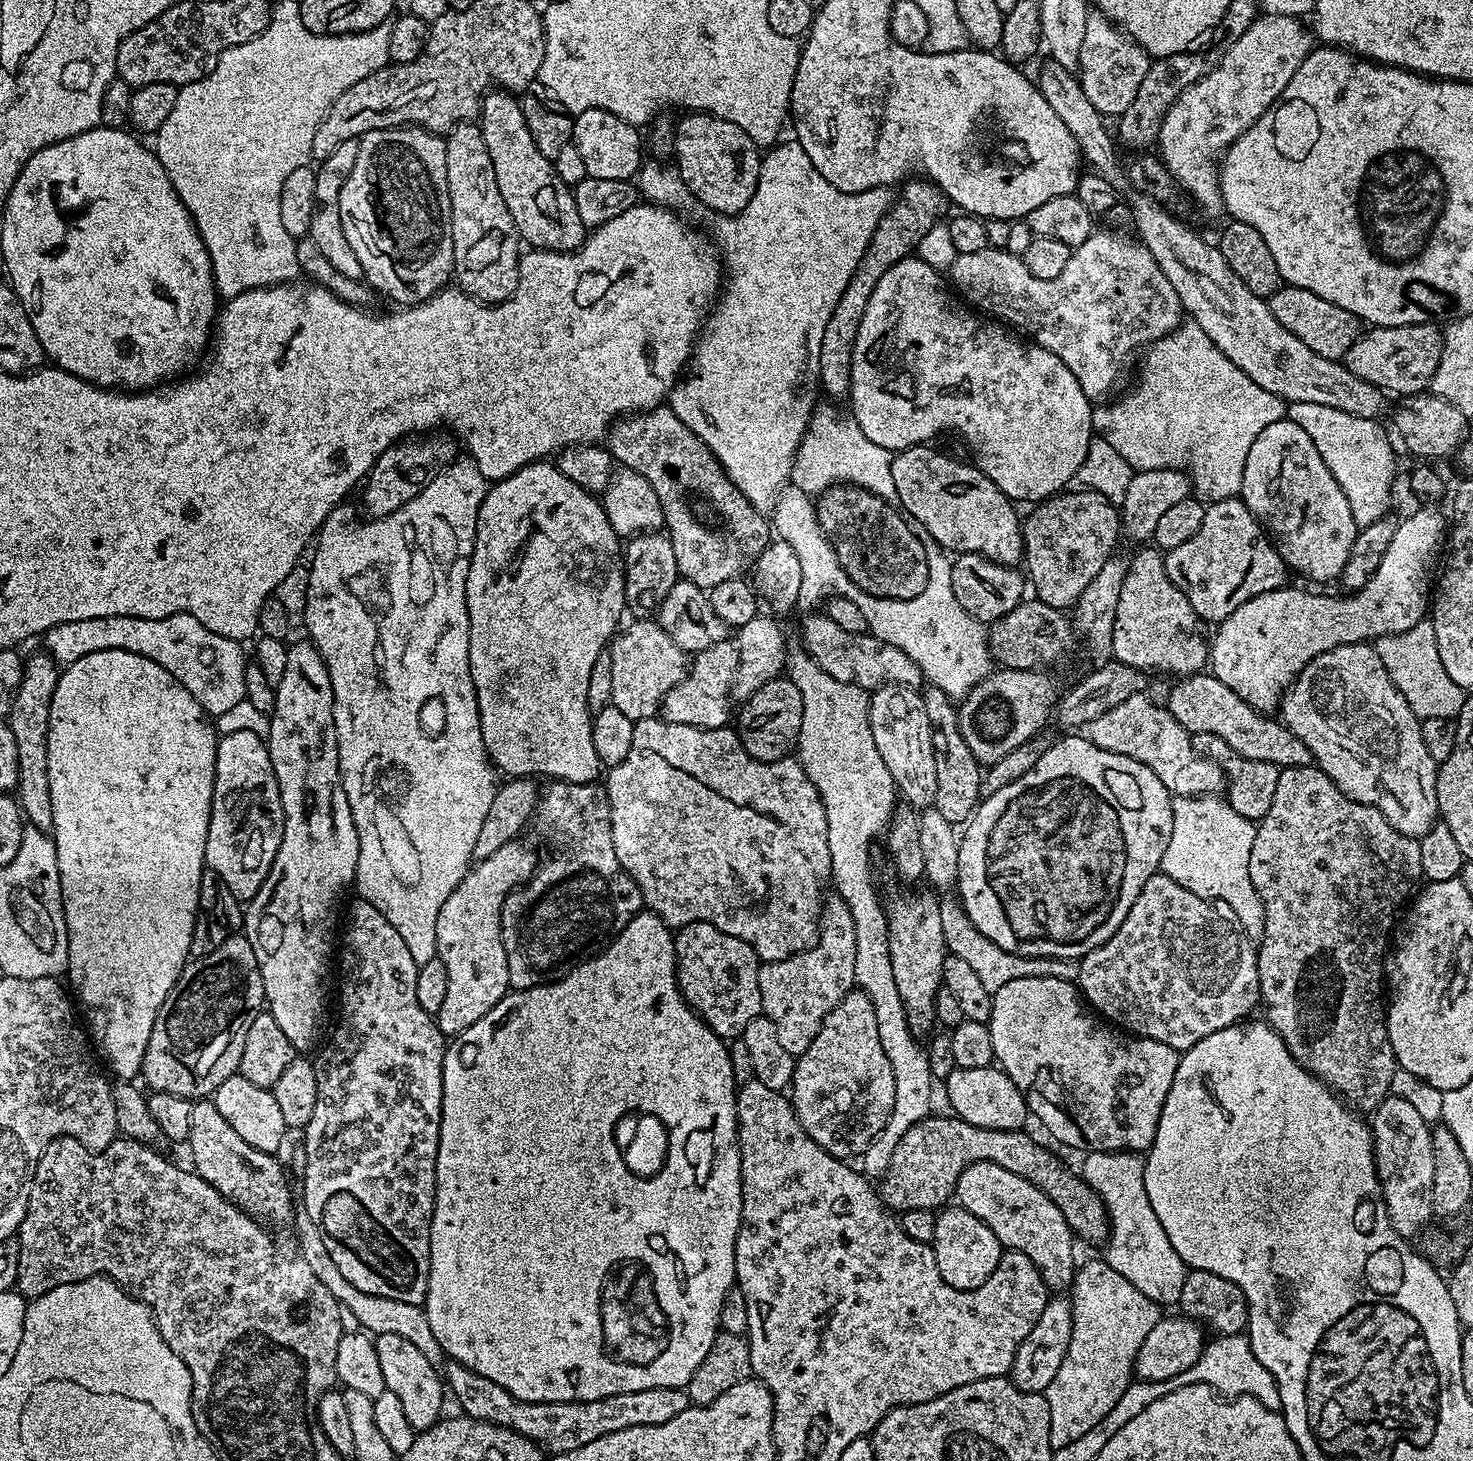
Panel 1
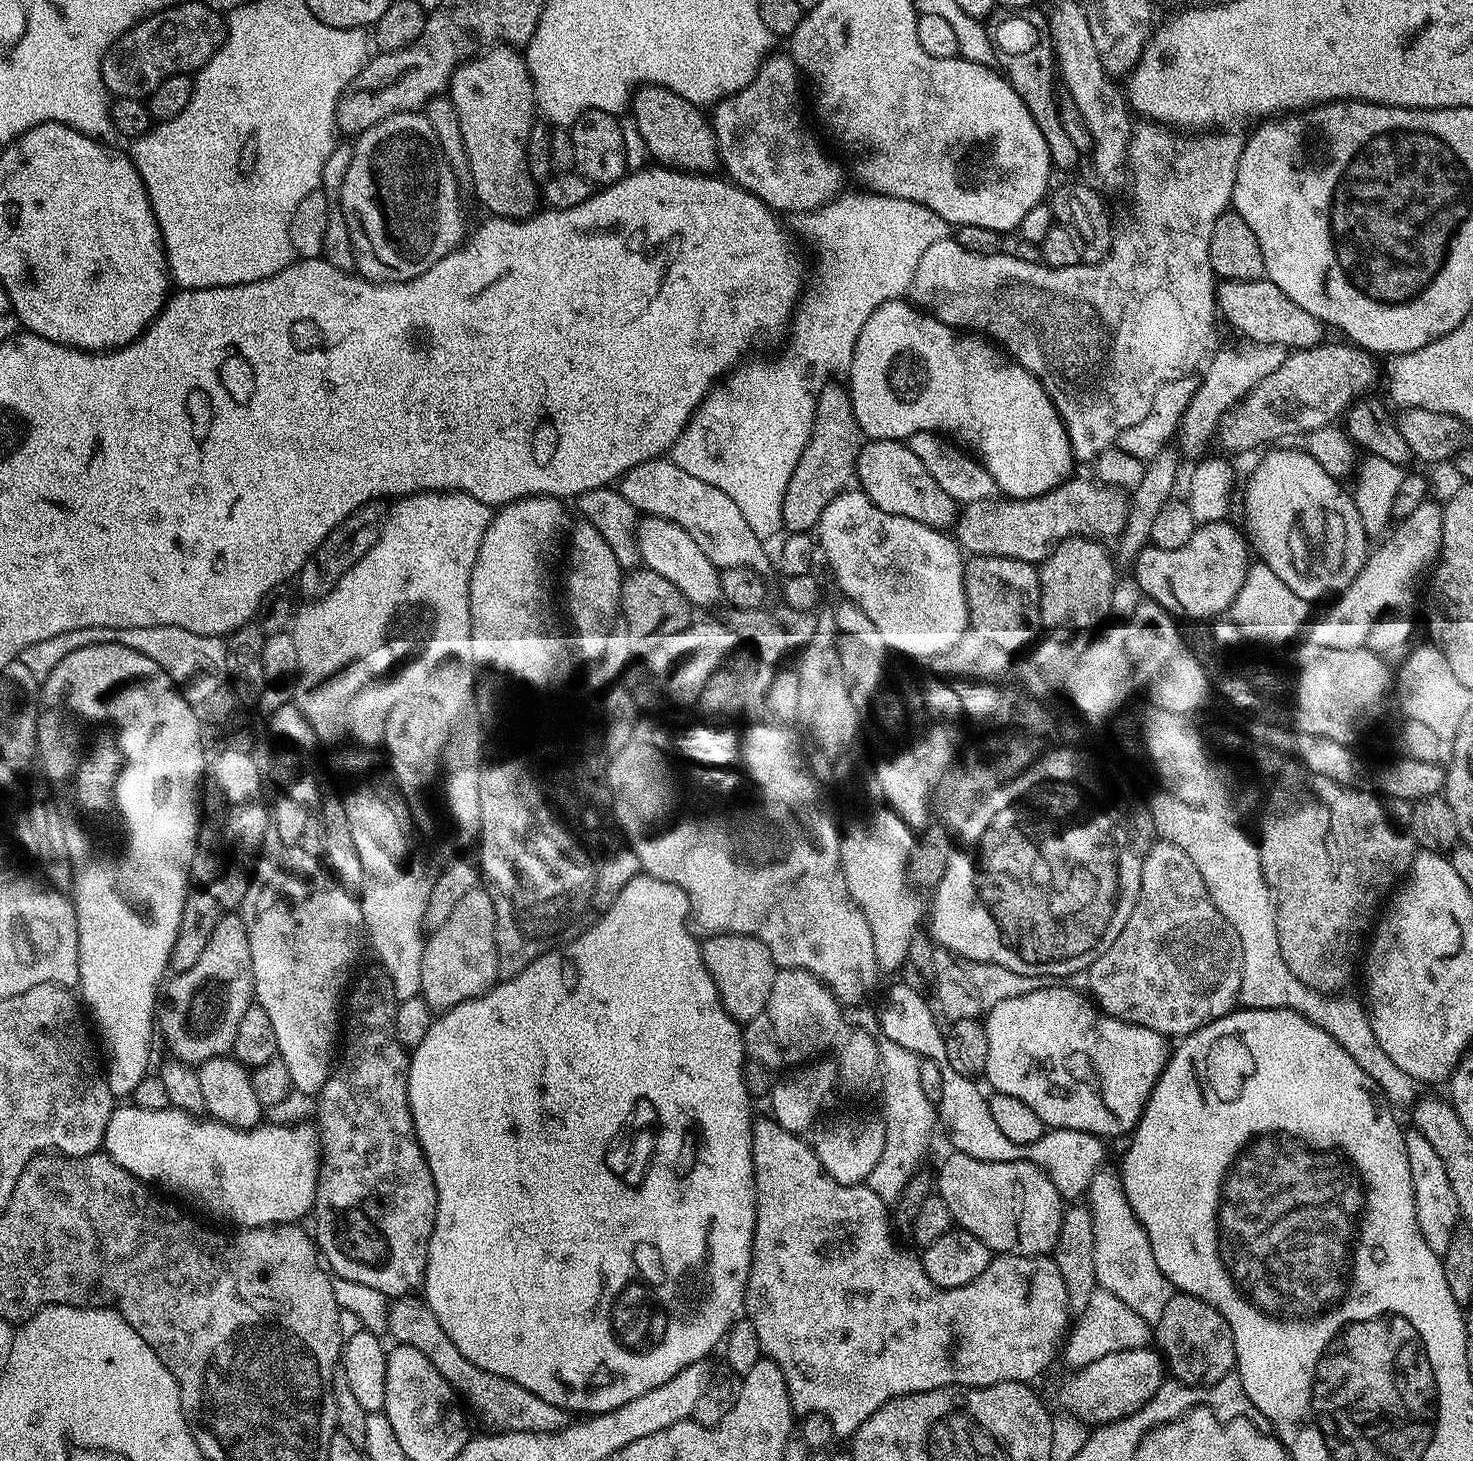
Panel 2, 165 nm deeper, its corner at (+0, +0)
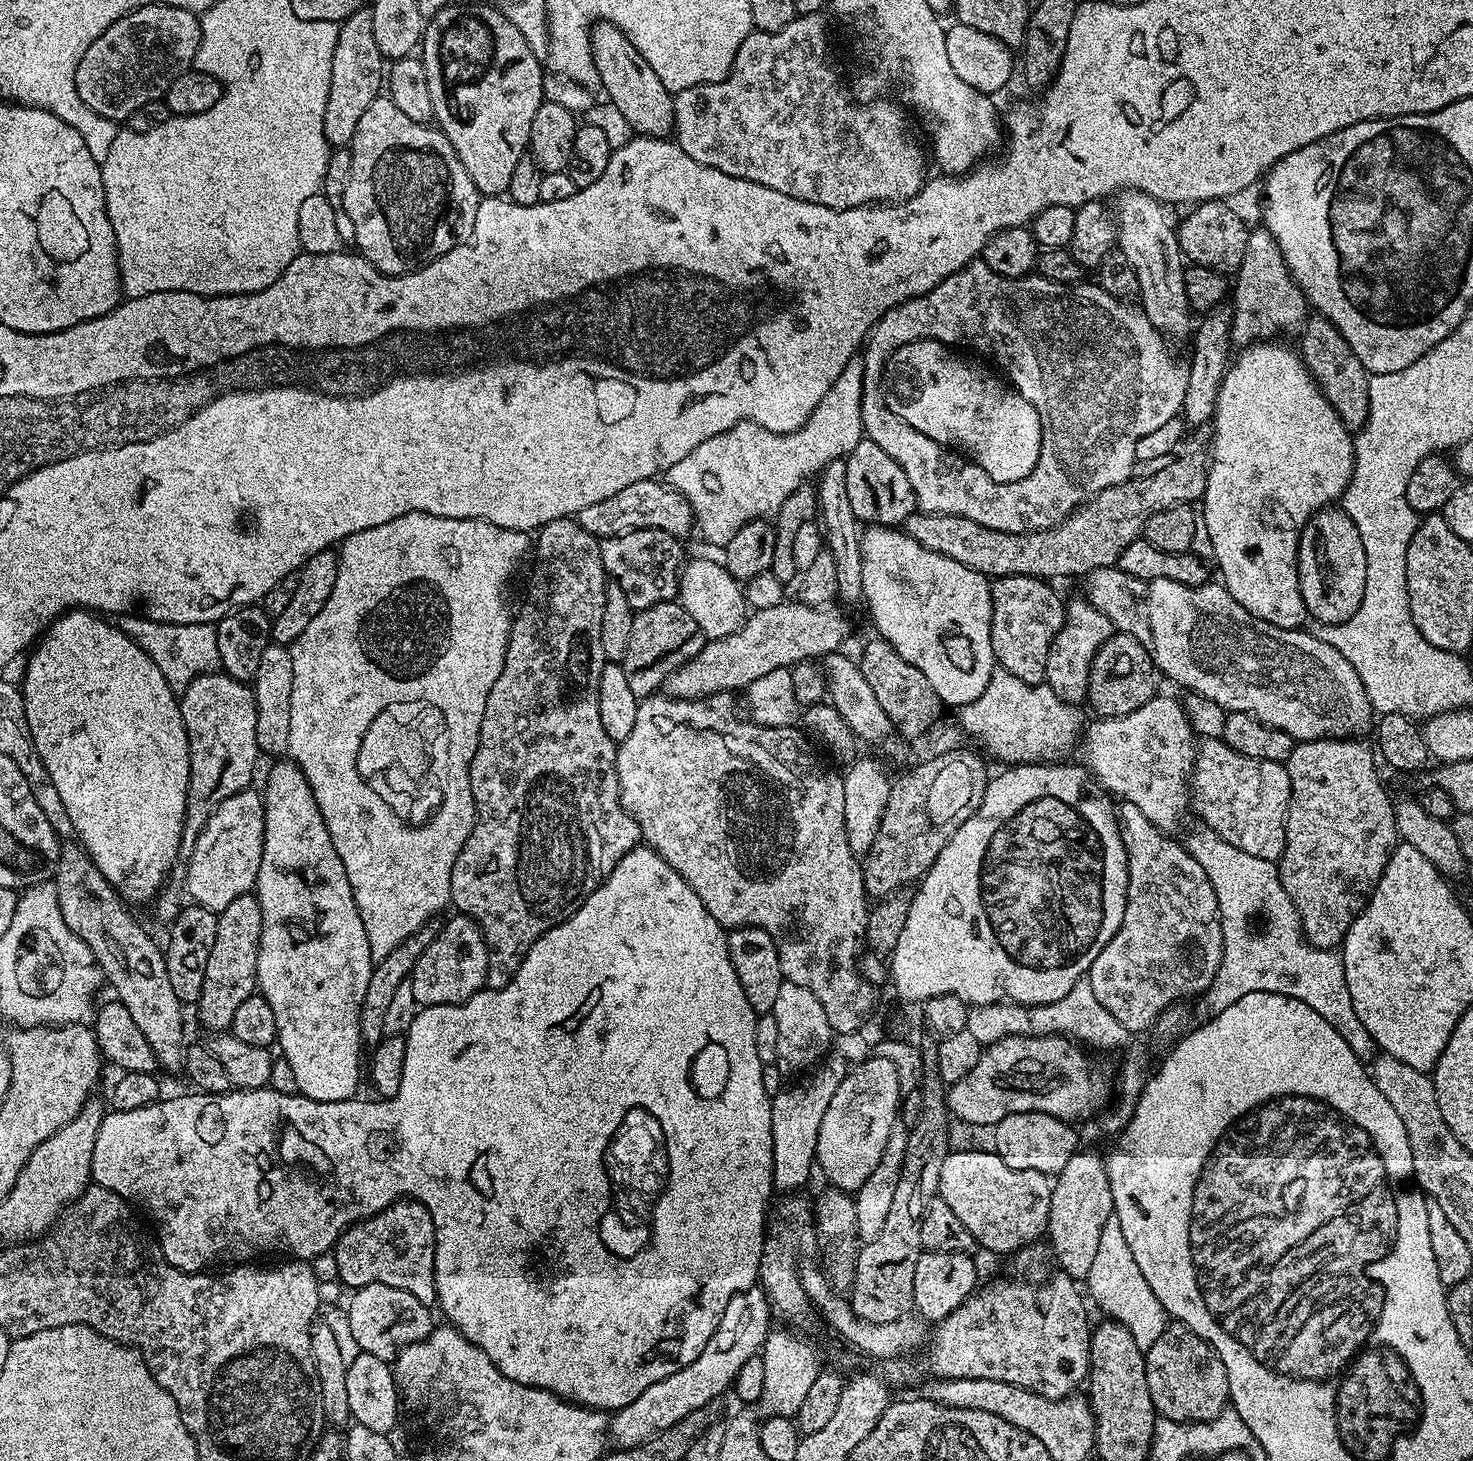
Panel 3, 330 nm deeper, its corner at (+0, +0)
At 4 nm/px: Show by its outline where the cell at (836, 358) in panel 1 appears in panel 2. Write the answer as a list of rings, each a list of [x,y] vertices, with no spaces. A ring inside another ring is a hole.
[[[840,382],[825,384],[816,399],[816,417],[812,423],[808,445],[806,450],[802,450],[802,458],[798,458],[798,466],[794,466],[794,474],[786,486],[786,494],[782,498],[782,528],[785,533],[811,533],[820,521],[822,510],[826,510],[826,506],[830,506],[832,499],[853,483],[858,454],[862,447],[862,433],[852,413],[852,398],[849,389],[845,385],[843,388],[842,385],[836,383]]]

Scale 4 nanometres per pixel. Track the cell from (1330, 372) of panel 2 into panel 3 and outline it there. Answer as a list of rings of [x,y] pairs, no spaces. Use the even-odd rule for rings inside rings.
[[[1192,452],[1189,456],[1177,455],[1163,470],[1149,476],[1133,475],[1132,479],[1118,486],[1110,486],[1102,490],[1093,500],[1081,504],[1071,512],[1061,524],[1047,528],[1041,532],[999,532],[986,526],[978,526],[978,522],[970,522],[970,518],[962,518],[954,514],[938,514],[937,512],[921,512],[919,510],[904,519],[902,528],[910,538],[917,540],[926,550],[934,550],[938,554],[946,554],[946,558],[954,558],[954,562],[962,562],[962,566],[970,566],[970,570],[978,570],[989,578],[997,576],[1039,576],[1049,582],[1055,576],[1077,576],[1083,578],[1089,572],[1099,568],[1111,568],[1119,561],[1122,550],[1130,546],[1130,542],[1141,539],[1146,522],[1154,514],[1162,514],[1162,510],[1170,510],[1170,506],[1192,506],[1203,501],[1206,482],[1208,481],[1208,460],[1200,452]]]

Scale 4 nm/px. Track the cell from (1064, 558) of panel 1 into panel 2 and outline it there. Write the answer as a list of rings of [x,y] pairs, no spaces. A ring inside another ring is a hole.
[[[1072,536],[1039,565],[1040,623],[1045,629],[1053,628],[1056,634],[1084,634],[1111,617],[1108,615],[1116,596],[1116,568],[1104,548],[1107,547],[1091,536]]]

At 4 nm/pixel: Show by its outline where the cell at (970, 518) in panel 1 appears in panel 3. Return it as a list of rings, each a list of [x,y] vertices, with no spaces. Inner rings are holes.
[[[861,438],[858,446],[843,461],[844,488],[842,494],[850,498],[856,519],[868,526],[900,526],[904,519],[917,511],[916,495],[906,478],[906,470],[879,448],[874,441]]]

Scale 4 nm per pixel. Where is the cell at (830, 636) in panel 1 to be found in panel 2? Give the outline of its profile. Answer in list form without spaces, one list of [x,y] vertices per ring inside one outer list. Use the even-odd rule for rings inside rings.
[[[670,458],[647,460],[638,466],[629,468],[618,481],[618,490],[636,507],[637,513],[647,516],[661,516],[686,530],[694,542],[718,566],[743,566],[752,568],[762,577],[769,575],[774,560],[768,557],[764,549],[765,541],[754,530],[750,530],[742,510],[718,486],[710,486],[710,482],[702,482],[702,478],[694,478],[694,474],[686,474],[682,466],[678,466]]]

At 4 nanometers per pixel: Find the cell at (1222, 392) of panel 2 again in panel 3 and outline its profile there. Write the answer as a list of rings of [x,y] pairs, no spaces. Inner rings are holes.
[[[1258,226],[1249,231],[1246,252],[1232,286],[1231,340],[1238,348],[1271,339],[1278,332],[1297,333],[1308,317],[1308,303],[1290,275],[1277,242],[1268,230]]]

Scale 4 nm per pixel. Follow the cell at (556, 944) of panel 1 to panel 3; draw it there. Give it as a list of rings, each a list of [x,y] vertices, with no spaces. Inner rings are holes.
[[[567,516],[566,518],[558,518],[554,522],[545,524],[539,529],[537,538],[534,540],[534,552],[536,548],[536,565],[532,568],[532,577],[528,580],[528,593],[524,596],[524,605],[520,608],[520,613],[515,613],[514,619],[511,621],[508,630],[508,649],[504,655],[504,665],[502,666],[502,674],[498,674],[498,679],[494,681],[494,686],[490,686],[490,694],[486,698],[486,714],[482,714],[482,730],[480,731],[480,745],[474,754],[474,758],[470,762],[470,790],[472,791],[472,803],[476,806],[476,821],[472,827],[472,832],[466,838],[466,842],[462,846],[462,850],[458,854],[458,858],[454,862],[454,870],[450,874],[450,894],[452,895],[450,904],[457,913],[469,916],[470,919],[476,921],[476,925],[480,927],[480,932],[484,936],[484,941],[488,947],[488,969],[486,970],[485,985],[490,988],[504,988],[514,978],[514,974],[518,970],[518,966],[524,960],[524,955],[530,950],[530,946],[534,946],[534,942],[538,942],[538,938],[542,938],[542,934],[546,934],[554,926],[558,926],[562,921],[569,920],[575,912],[582,906],[582,902],[586,902],[586,898],[590,898],[590,894],[594,894],[594,890],[600,888],[600,884],[614,870],[614,866],[618,866],[618,862],[622,862],[622,858],[631,848],[637,847],[641,843],[640,827],[638,822],[634,822],[632,815],[622,806],[620,801],[620,783],[618,782],[618,770],[616,769],[616,750],[617,741],[610,738],[610,734],[606,734],[606,729],[602,727],[602,718],[598,718],[598,682],[602,678],[602,670],[604,669],[606,659],[602,646],[602,616],[606,606],[607,588],[610,583],[608,572],[602,566],[602,554],[600,553],[600,540],[594,534],[590,534],[580,525],[579,519]]]

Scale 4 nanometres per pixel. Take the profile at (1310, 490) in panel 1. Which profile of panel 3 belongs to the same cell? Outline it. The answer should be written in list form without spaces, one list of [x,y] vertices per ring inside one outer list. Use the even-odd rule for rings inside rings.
[[[1329,506],[1313,512],[1300,532],[1296,569],[1304,605],[1313,621],[1341,624],[1358,610],[1366,590],[1366,550],[1362,550],[1358,526],[1354,526],[1343,507]]]

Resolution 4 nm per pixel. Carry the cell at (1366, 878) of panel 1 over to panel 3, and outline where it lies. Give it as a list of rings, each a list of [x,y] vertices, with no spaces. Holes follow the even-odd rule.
[[[1363,739],[1306,740],[1293,747],[1286,762],[1292,793],[1286,818],[1286,846],[1278,861],[1280,881],[1298,910],[1304,937],[1316,948],[1335,949],[1343,945],[1344,935],[1376,889],[1378,878],[1386,870],[1386,862],[1398,843],[1396,805],[1380,785],[1373,749],[1360,740]]]

